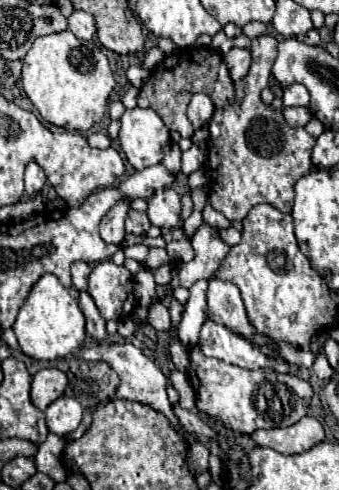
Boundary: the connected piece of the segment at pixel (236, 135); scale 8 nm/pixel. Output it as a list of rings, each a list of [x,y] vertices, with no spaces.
[[[269,33],[255,37],[249,51],[253,63],[247,77],[235,85],[235,103],[215,111],[209,123],[211,139],[215,141],[211,141],[213,155],[219,155],[219,159],[229,163],[229,159],[237,159],[239,153],[239,167],[229,167],[225,163],[217,165],[217,178],[209,193],[211,205],[231,221],[241,221],[251,207],[259,203],[269,203],[281,213],[291,213],[295,181],[309,175],[311,149],[315,145],[315,137],[311,137],[303,127],[289,127],[281,111],[261,103],[261,89],[269,85],[271,67],[277,57],[277,39]]]

